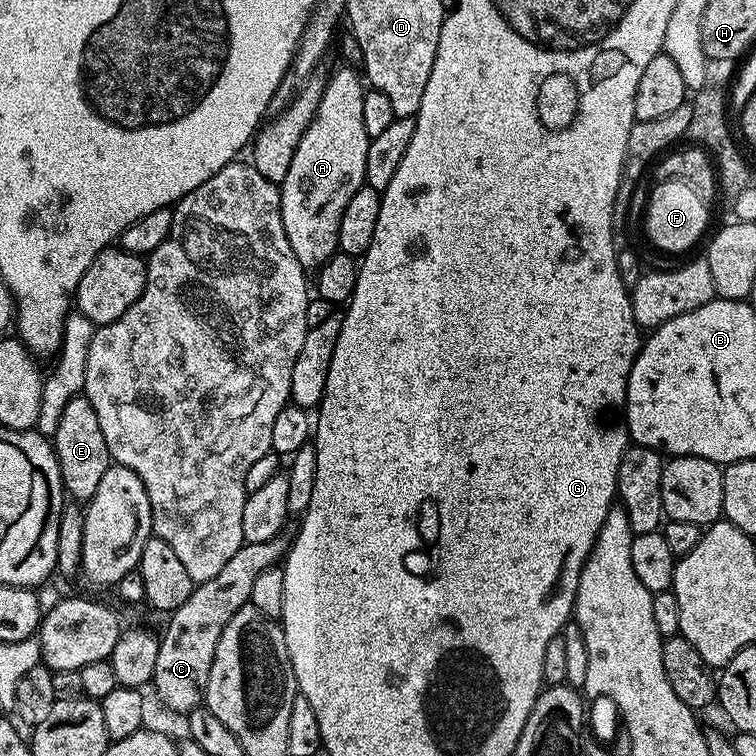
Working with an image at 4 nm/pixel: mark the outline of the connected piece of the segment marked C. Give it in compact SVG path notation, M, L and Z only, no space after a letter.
M277 538L257 544L244 543L238 554L234 554L234 558L230 558L230 562L222 566L222 570L218 570L214 578L206 578L206 582L195 585L190 598L186 598L186 602L182 602L182 606L178 606L178 610L174 610L167 617L168 625L164 628L164 636L159 637L158 663L154 666L150 688L151 691L156 691L157 698L170 711L187 714L204 704L204 691L210 678L210 666L214 662L214 650L218 650L218 638L222 630L226 630L226 622L230 622L230 618L234 618L234 614L238 614L238 610L242 610L242 606L249 603L250 590L254 590L254 581L258 574L281 563L286 552L286 544L282 541L283 539Z

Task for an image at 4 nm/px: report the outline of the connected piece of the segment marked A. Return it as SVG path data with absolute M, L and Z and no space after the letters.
M340 66L332 77L327 77L316 117L310 122L306 134L302 134L302 142L298 142L298 150L294 150L294 162L290 162L284 183L279 185L282 226L286 230L286 238L290 238L294 258L298 258L306 270L322 267L338 251L338 222L342 222L342 210L346 210L346 202L354 198L356 191L365 187L366 150L370 139L366 126L362 126L365 91L365 81L355 67Z

